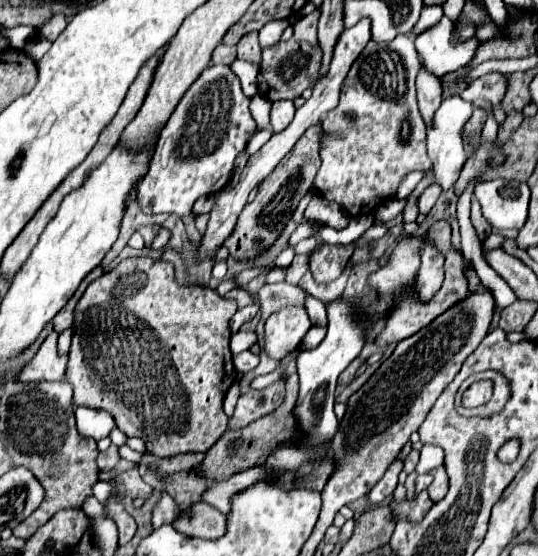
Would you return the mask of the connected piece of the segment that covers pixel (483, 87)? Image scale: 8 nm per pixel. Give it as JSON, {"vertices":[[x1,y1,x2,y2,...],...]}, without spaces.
{"vertices":[[489,73,483,75,475,81,469,83,469,87,465,87,461,91,460,96,463,100,473,103,478,99,489,99,493,103,493,115,497,119,497,123,501,125,505,121,505,111,501,109,501,101,507,93,507,77,501,73]]}

